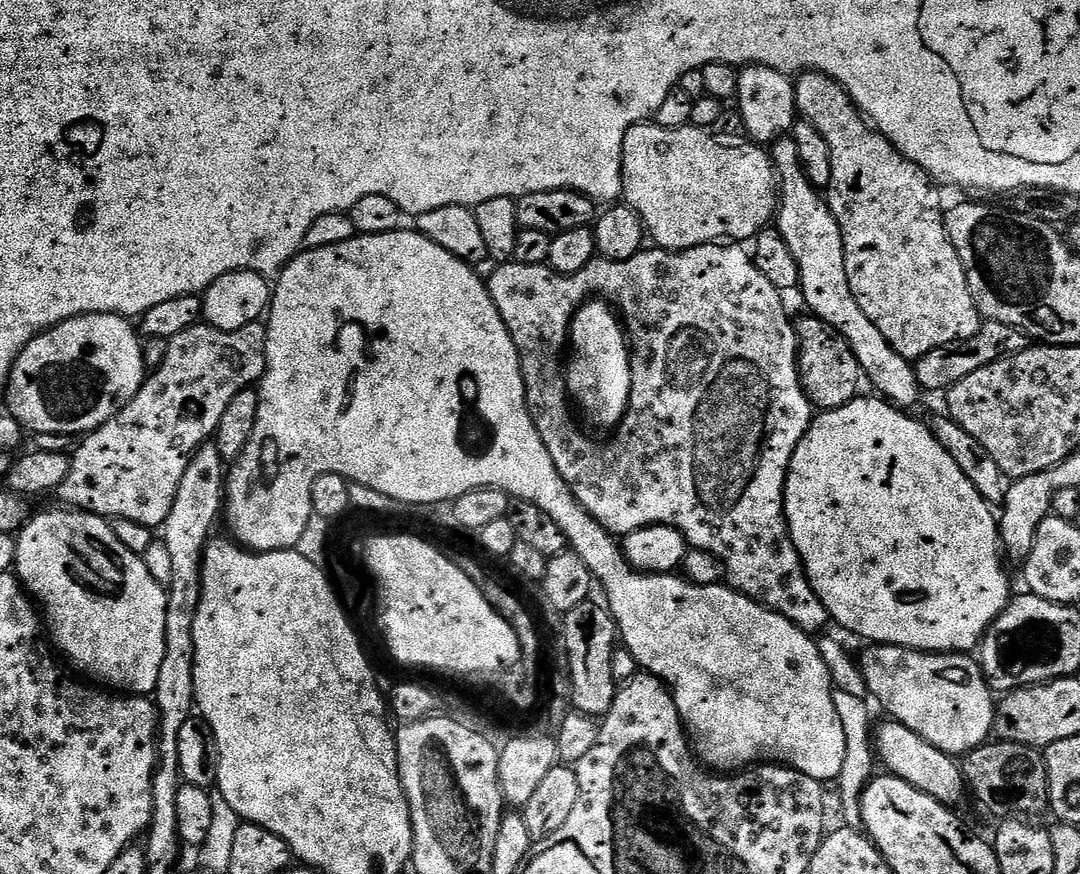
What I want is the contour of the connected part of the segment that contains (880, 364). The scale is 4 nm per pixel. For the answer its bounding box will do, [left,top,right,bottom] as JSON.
[770,135,922,410]

